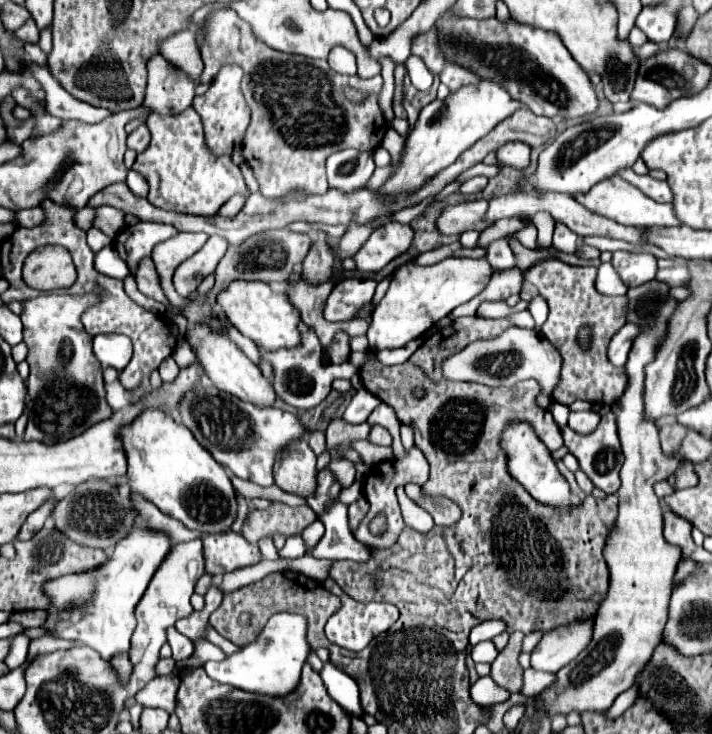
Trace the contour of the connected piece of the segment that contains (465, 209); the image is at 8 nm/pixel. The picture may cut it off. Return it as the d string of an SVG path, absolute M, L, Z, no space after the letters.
M486 200L462 202L456 206L448 206L438 218L436 226L442 234L462 234L464 230L484 230L492 224L486 224L482 216L488 212Z

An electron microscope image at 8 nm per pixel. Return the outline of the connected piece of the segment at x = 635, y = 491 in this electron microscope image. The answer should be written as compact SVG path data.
M658 280L628 290L628 322L636 322L640 326L640 336L636 338L626 362L628 388L622 400L612 406L618 418L618 432L626 460L620 470L622 486L618 490L618 518L604 548L610 588L606 600L598 606L592 642L580 656L576 656L576 660L558 670L556 684L538 696L546 714L560 712L566 716L572 710L606 712L616 696L628 690L638 672L648 664L654 648L660 644L662 630L668 620L668 602L674 572L680 562L680 548L668 544L662 536L664 518L660 498L654 494L654 484L668 480L668 476L676 472L678 460L662 456L656 424L644 418L642 402L644 366L654 360L654 352L666 332L666 322L676 308L676 300L668 296L668 290L670 286Z

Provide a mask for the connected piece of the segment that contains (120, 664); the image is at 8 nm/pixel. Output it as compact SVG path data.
M118 654L118 656L112 660L112 666L116 668L120 682L130 680L130 676L132 676L132 664L130 664L128 654Z

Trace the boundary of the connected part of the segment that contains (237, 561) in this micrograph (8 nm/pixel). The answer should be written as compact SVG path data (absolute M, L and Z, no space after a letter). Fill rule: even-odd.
M224 532L224 534L210 534L204 542L204 560L206 572L220 578L226 572L246 568L260 562L260 548L250 544L238 532Z

